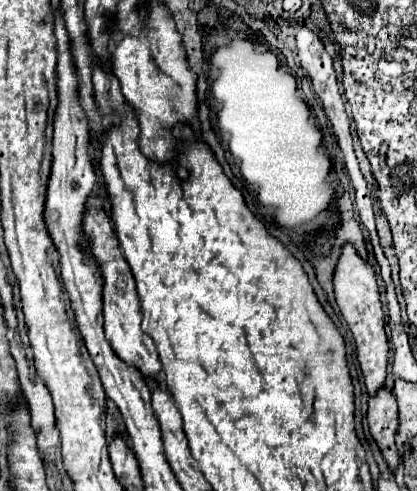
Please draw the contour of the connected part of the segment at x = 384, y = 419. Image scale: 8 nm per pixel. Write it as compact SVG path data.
M378 388L374 396L368 398L368 426L372 438L378 442L390 470L398 466L398 452L394 444L394 434L398 430L398 406L396 406L396 396L386 390Z

